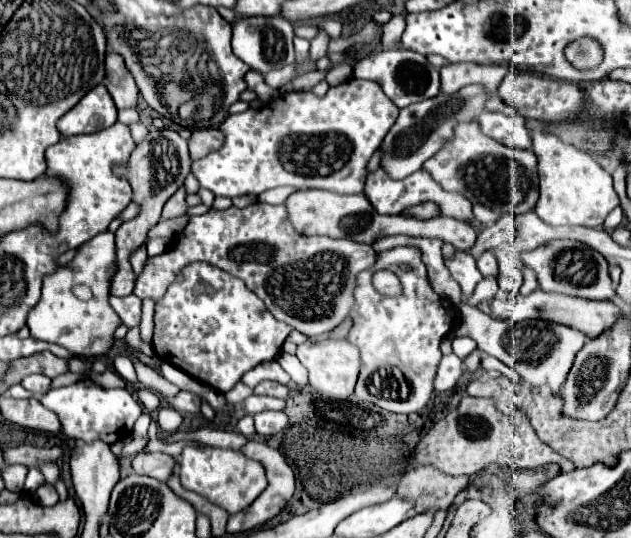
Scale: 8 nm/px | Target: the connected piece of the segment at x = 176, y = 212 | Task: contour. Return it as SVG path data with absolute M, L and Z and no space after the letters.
M181 187L163 207L163 219L175 219L187 215L187 205L185 205L185 189Z

